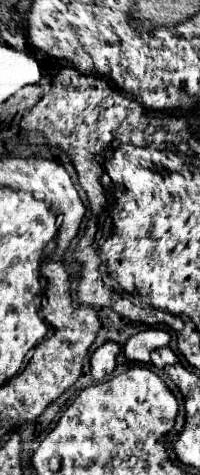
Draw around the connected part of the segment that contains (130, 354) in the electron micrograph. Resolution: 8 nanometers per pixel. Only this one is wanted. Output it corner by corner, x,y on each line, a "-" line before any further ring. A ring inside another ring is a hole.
146,329
140,333
134,333
126,345
124,345
124,355
130,361
140,361
140,363
150,363
150,351
156,347
168,345
170,335
164,329

